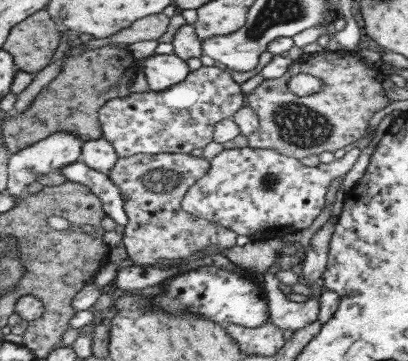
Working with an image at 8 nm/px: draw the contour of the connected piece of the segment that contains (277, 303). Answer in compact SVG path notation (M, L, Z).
M273 273L264 275L264 291L268 300L268 318L282 332L295 332L313 322L318 316L318 300L309 296L306 302L291 302L277 287L279 280Z

